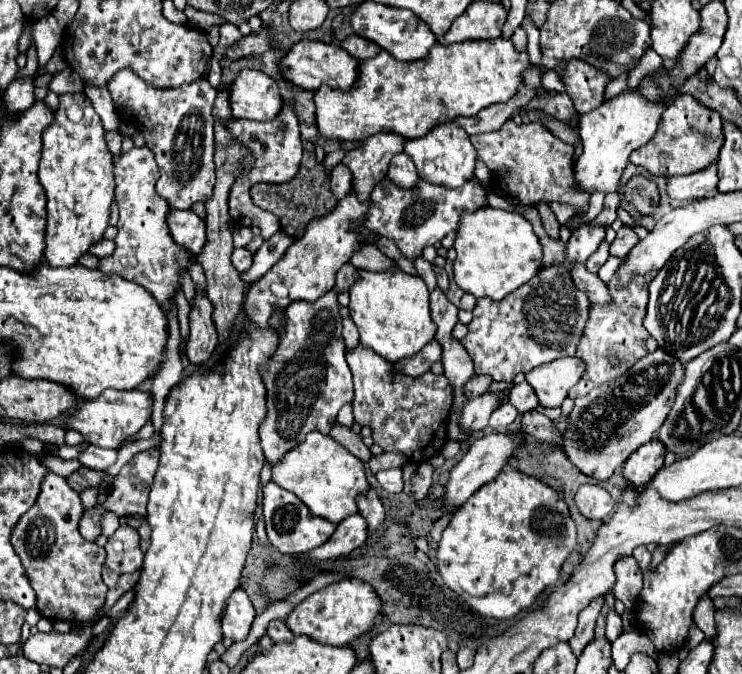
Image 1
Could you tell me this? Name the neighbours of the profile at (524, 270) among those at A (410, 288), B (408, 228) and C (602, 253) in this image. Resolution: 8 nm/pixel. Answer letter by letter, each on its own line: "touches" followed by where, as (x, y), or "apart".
A: apart
B: touches (469, 212)
C: apart

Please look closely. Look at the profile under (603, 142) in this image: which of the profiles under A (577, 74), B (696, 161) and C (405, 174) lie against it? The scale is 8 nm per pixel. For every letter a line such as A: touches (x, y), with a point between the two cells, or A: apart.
A: touches (593, 109)
B: touches (654, 134)
C: apart

